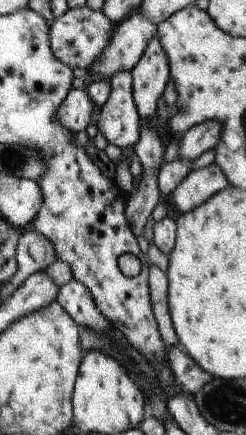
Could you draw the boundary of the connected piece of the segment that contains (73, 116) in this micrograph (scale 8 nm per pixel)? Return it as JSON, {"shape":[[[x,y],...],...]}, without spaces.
{"shape":[[[71,89],[57,109],[59,125],[73,132],[85,132],[88,125],[96,125],[101,107],[95,107],[89,95],[81,89]]]}

